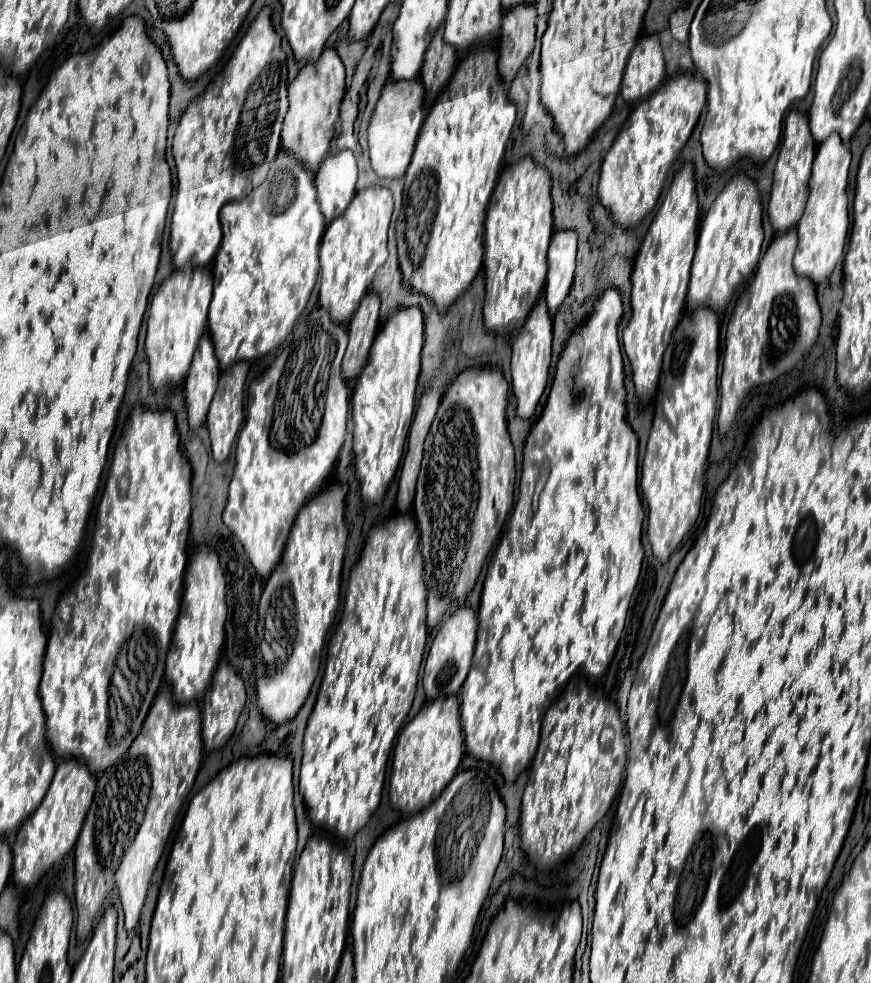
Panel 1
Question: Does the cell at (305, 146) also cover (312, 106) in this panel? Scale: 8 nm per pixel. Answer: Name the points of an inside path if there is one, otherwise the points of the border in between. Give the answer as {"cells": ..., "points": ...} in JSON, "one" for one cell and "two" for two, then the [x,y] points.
{"cells":"one","points":[[309,126]]}

